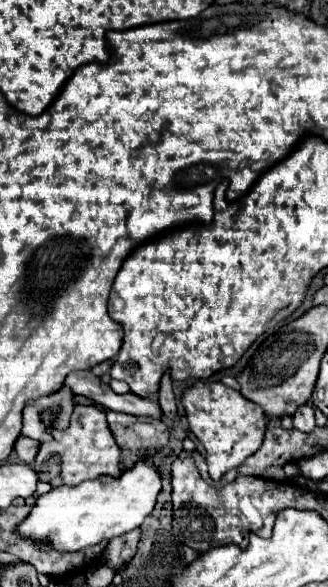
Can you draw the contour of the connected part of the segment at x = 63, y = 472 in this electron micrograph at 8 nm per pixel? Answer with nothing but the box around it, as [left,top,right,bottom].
[33,404,121,486]

